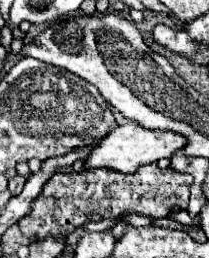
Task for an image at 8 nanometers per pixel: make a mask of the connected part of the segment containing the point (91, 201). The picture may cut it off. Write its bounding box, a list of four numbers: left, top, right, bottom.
[18,164,190,240]

